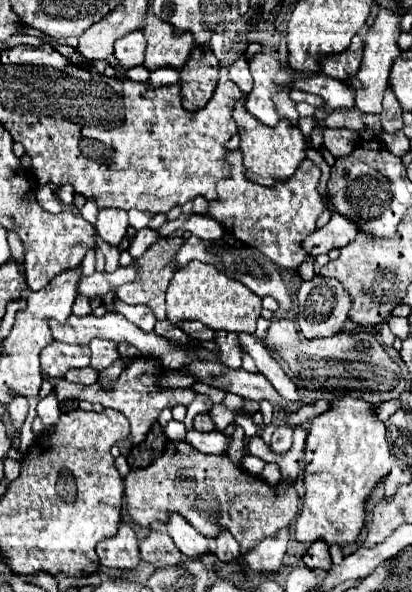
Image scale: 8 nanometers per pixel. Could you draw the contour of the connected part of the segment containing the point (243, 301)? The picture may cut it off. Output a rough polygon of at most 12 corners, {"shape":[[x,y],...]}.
{"shape":[[192,260],[166,290],[172,324],[254,334],[262,300]]}

